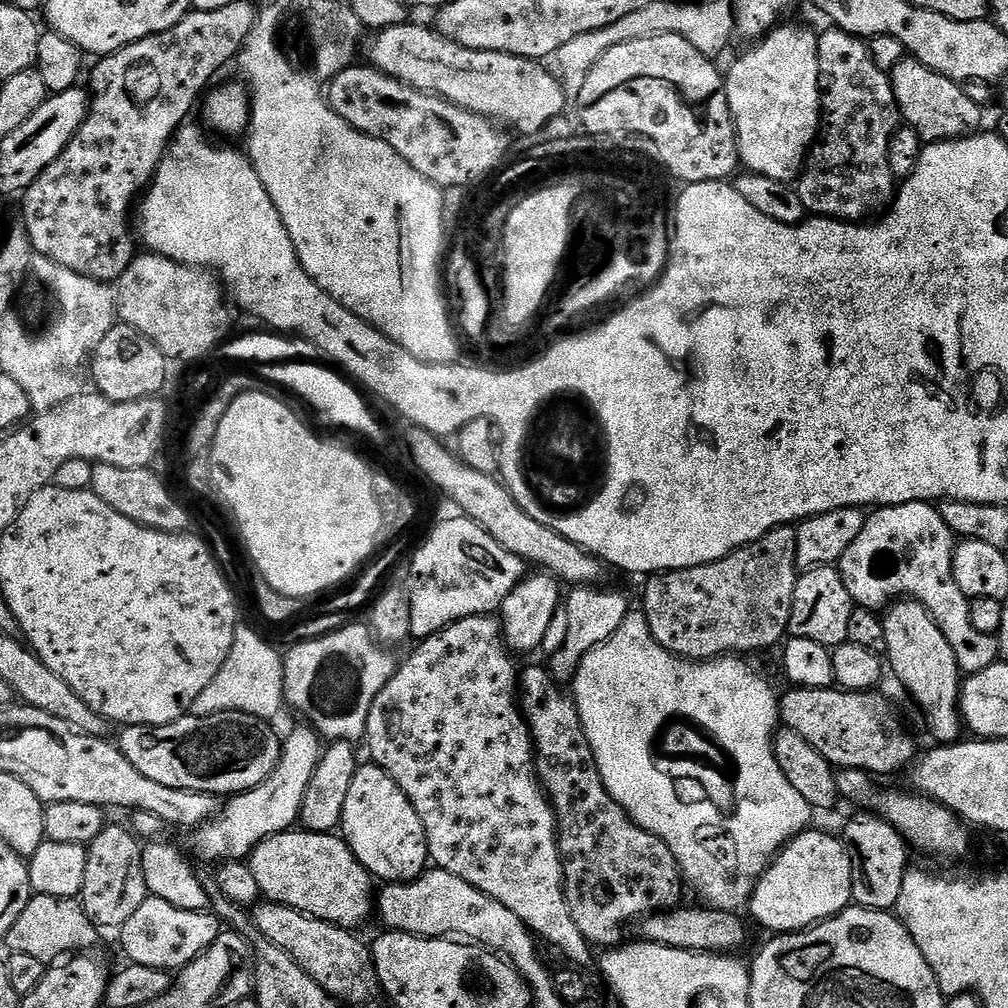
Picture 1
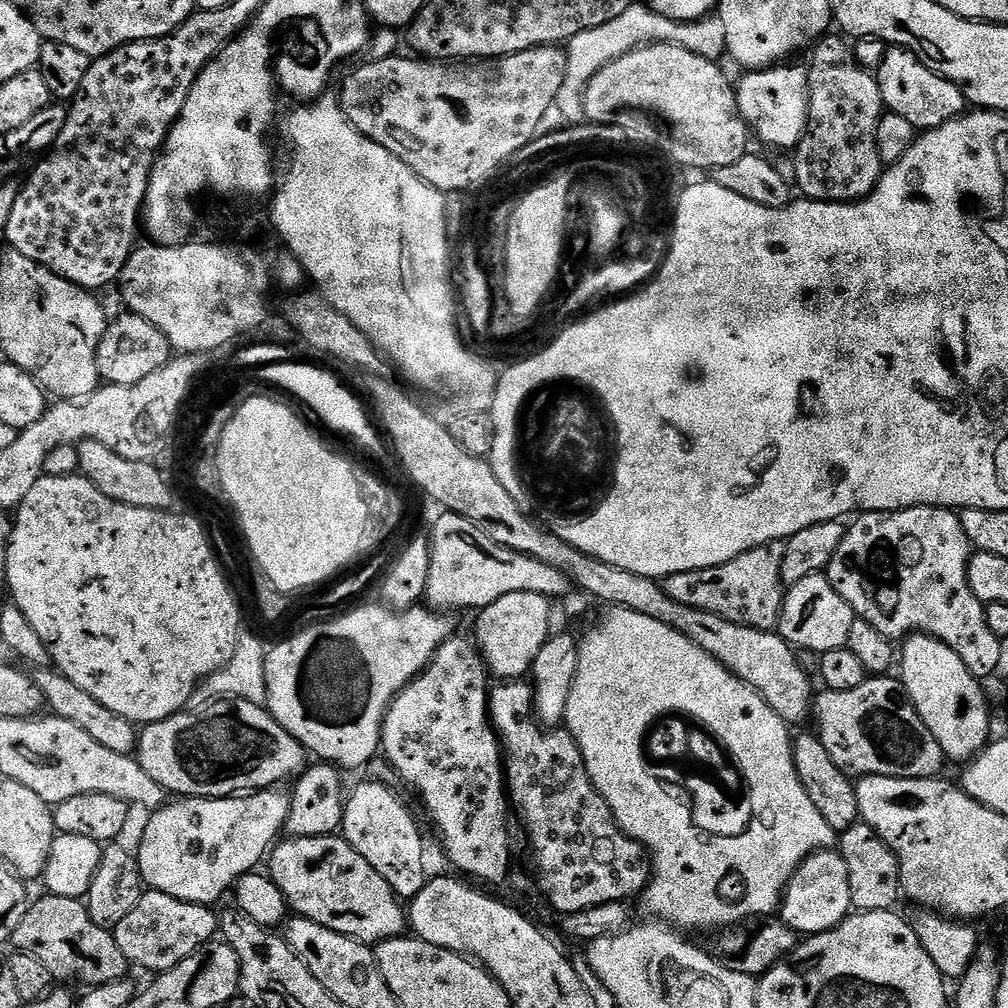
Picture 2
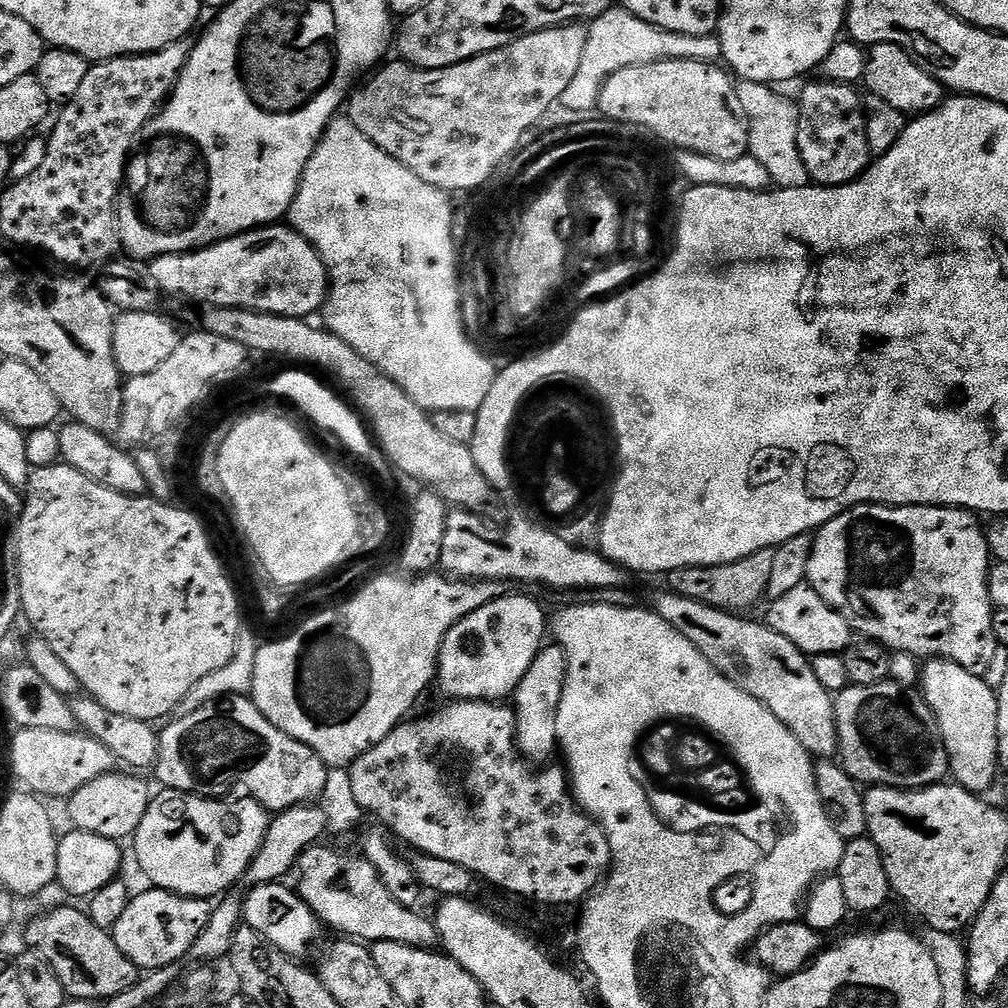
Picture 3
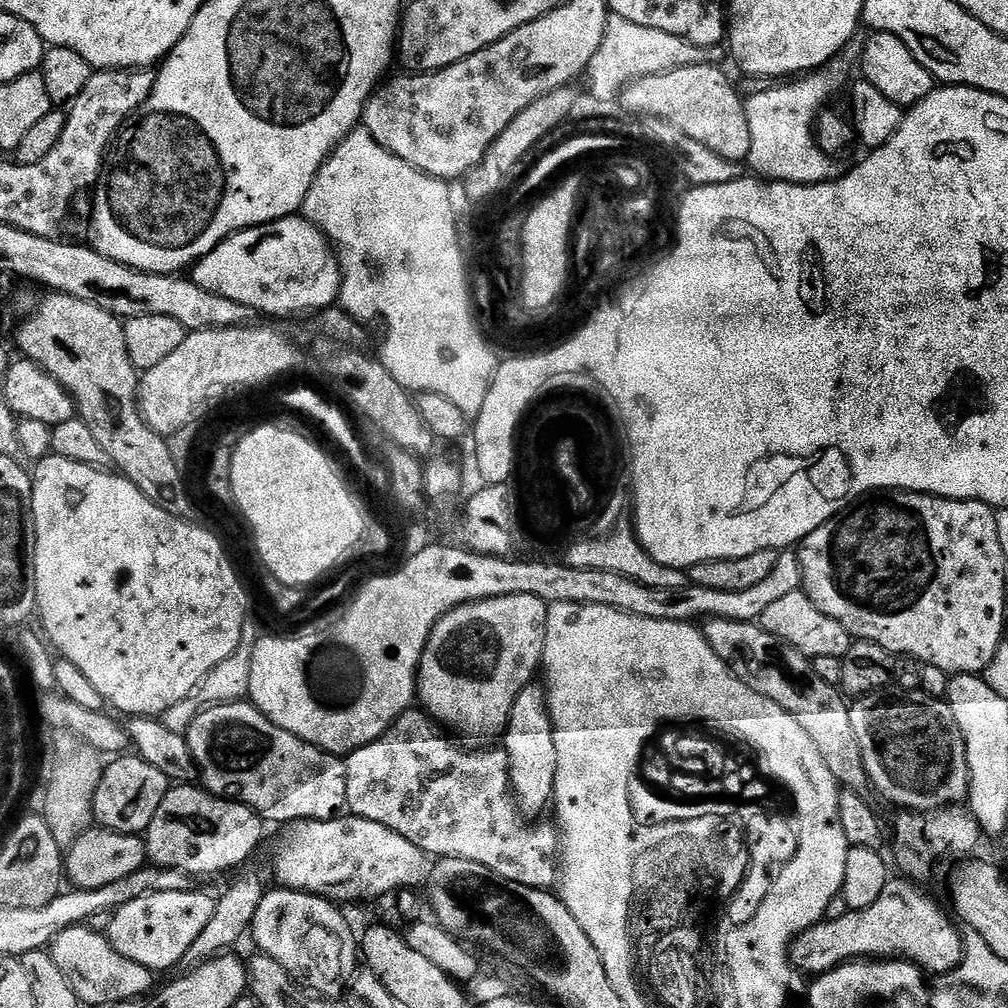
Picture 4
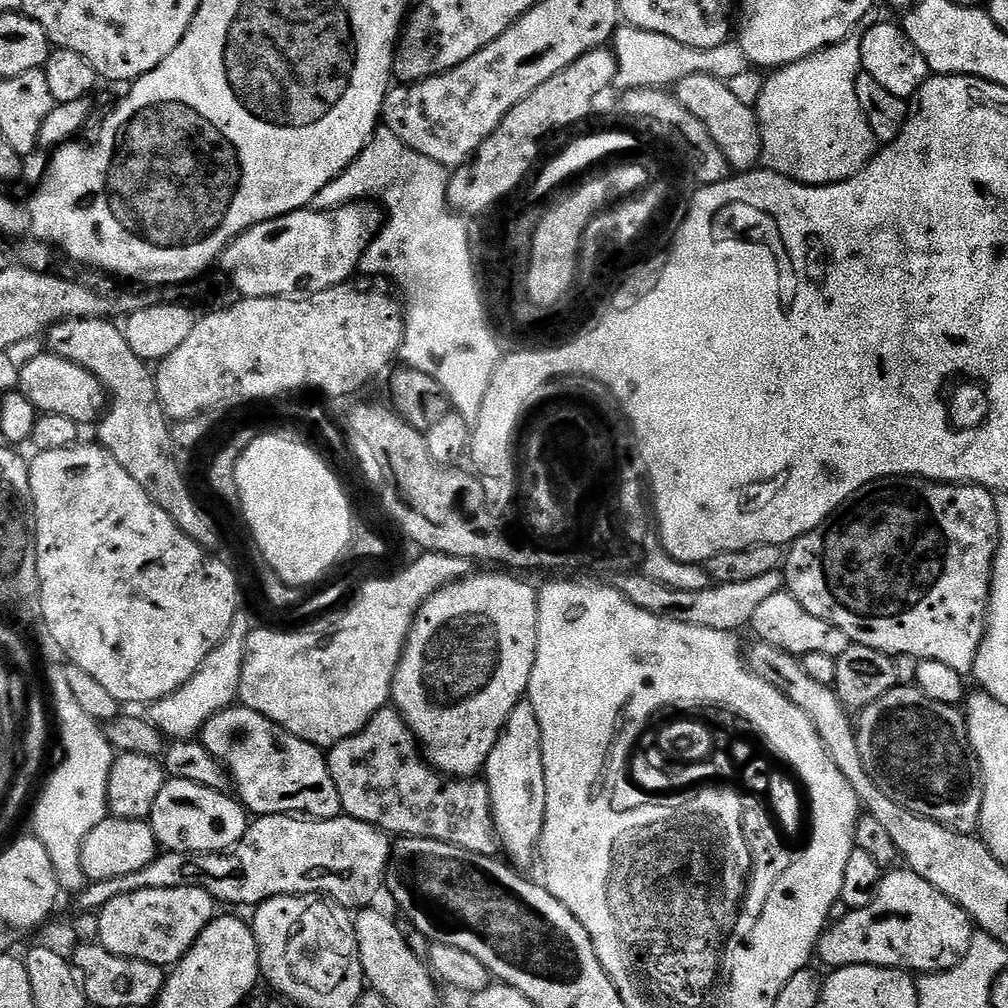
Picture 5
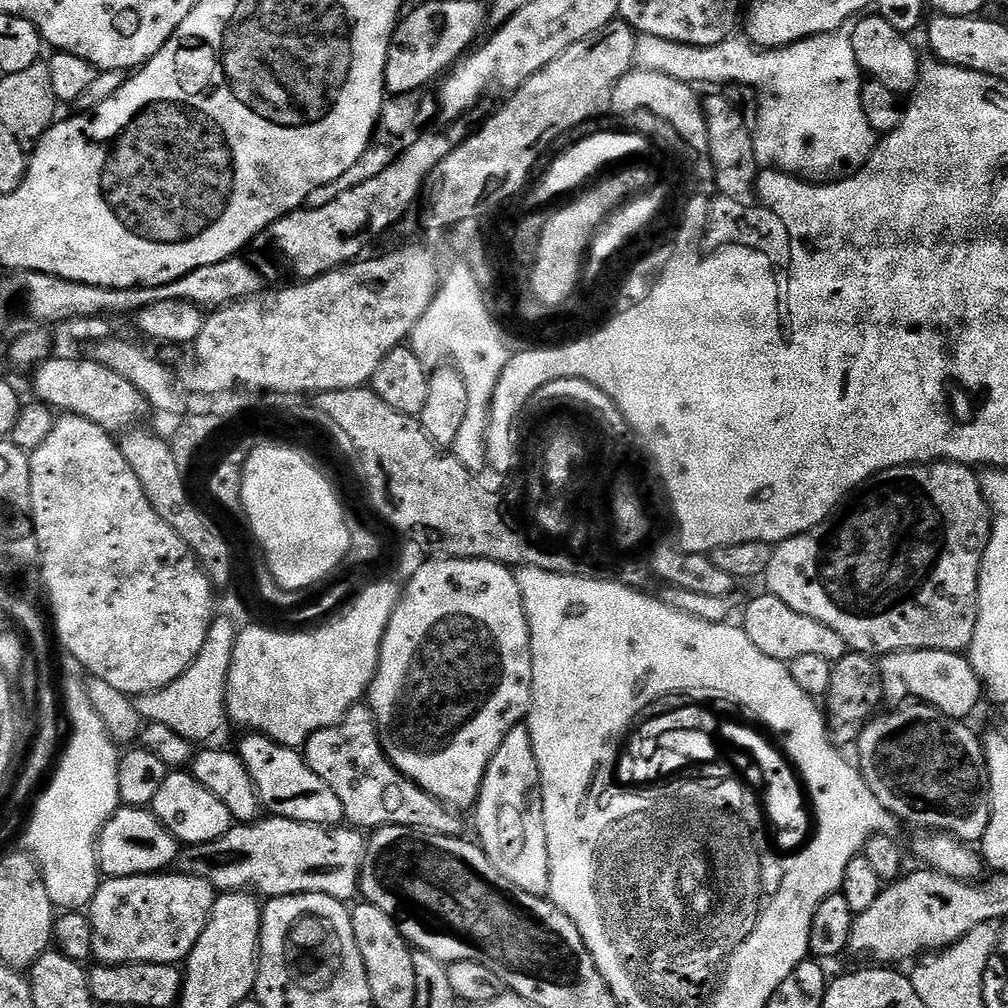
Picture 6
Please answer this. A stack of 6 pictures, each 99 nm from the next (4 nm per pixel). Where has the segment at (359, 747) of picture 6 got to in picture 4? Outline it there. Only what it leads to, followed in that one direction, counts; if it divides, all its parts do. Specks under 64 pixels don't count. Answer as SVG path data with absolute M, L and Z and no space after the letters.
M413 706L401 714L380 737L349 756L343 757L347 811L358 818L378 822L402 834L427 856L466 858L486 866L498 878L527 888L548 890L557 883L560 871L560 834L555 823L526 822L512 798L508 784L508 764L503 751L467 752L459 748L453 737L437 724L427 712Z

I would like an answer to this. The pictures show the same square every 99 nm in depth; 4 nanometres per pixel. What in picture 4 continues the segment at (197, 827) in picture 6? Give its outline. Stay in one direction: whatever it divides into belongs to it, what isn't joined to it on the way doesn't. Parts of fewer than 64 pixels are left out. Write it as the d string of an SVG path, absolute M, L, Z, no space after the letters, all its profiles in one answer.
M188 786L169 787L166 798L162 798L162 806L158 806L158 814L154 814L154 822L150 822L146 833L147 859L157 868L170 868L173 872L182 872L193 878L216 876L219 872L228 872L246 863L255 854L264 836L265 821L245 804L213 796L200 786L184 787Z

